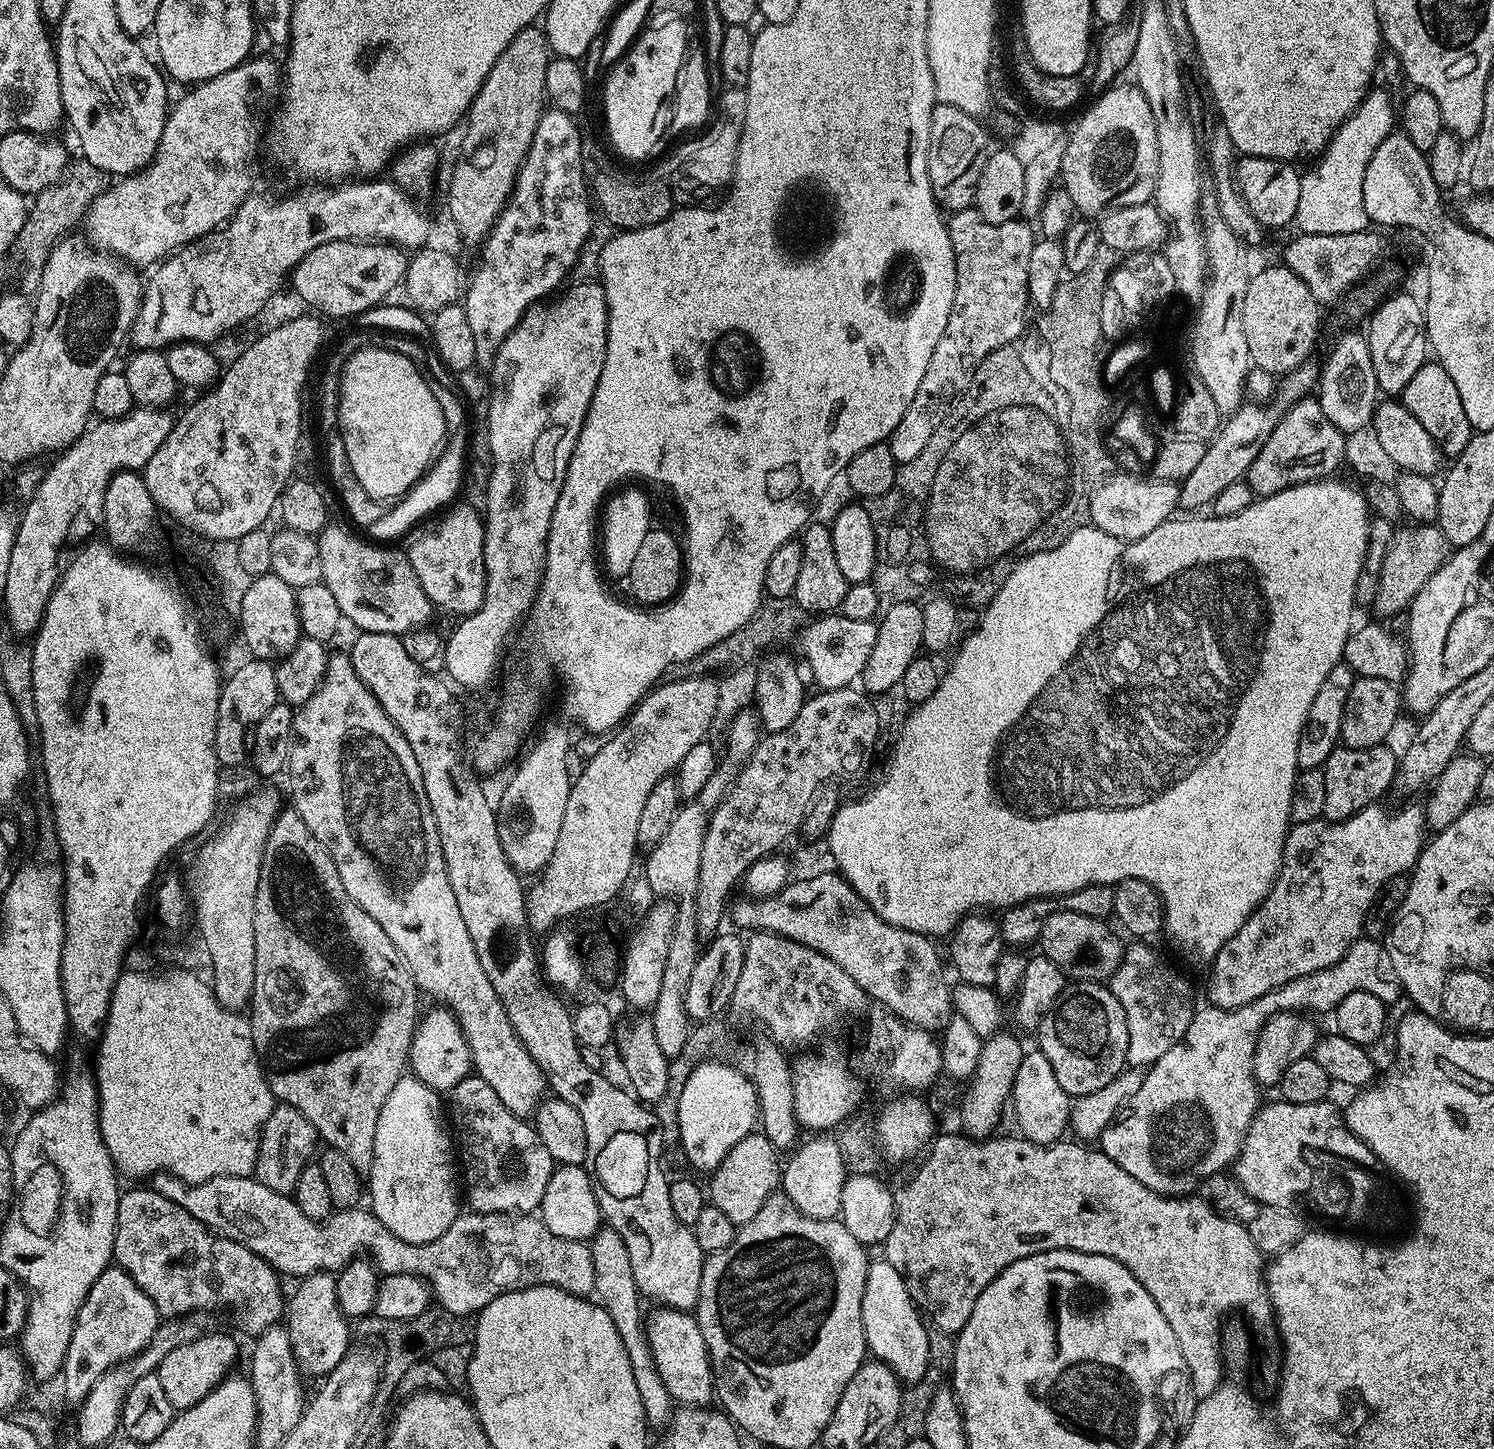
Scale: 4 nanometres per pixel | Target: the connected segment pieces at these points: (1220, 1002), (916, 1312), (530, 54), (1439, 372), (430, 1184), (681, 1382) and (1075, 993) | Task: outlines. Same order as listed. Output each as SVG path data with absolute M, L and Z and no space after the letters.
M1379 803L1371 804L1358 814L1354 814L1349 820L1326 820L1318 819L1301 824L1292 824L1288 829L1288 837L1284 843L1284 861L1280 863L1280 873L1276 875L1276 881L1268 892L1268 897L1242 922L1242 926L1236 934L1224 946L1218 950L1213 958L1208 972L1208 1000L1207 1003L1214 1008L1237 1008L1246 1006L1246 1002L1254 1002L1254 998L1262 998L1262 994L1270 994L1270 990L1278 990L1278 986L1286 986L1286 982L1294 982L1294 978L1302 978L1302 974L1314 974L1314 970L1326 970L1326 966L1334 966L1346 950L1355 940L1361 939L1366 922L1366 914L1370 906L1376 901L1376 895L1382 890L1382 886L1391 876L1405 875L1409 870L1415 868L1416 860L1426 843L1426 825L1424 822L1424 810L1419 803L1408 804L1405 808L1380 808Z
M872 1260L869 1263L866 1290L862 1290L862 1326L868 1352L888 1364L905 1385L916 1384L927 1374L929 1329L925 1317L910 1298L910 1290L906 1290L902 1274L898 1274L888 1260Z
M538 26L523 28L499 55L497 62L494 62L486 82L472 105L468 107L468 129L464 132L464 141L460 144L460 157L452 168L452 181L448 184L448 212L452 215L461 238L468 244L479 245L483 241L512 197L516 175L520 173L522 162L530 150L530 142L534 142L534 130L538 130L538 122L546 110L546 71L551 57L552 52L543 29Z
M1425 362L1410 378L1410 382L1402 393L1402 402L1422 426L1426 426L1426 434L1439 446L1445 457L1455 458L1466 450L1470 442L1473 430L1470 426L1470 418L1466 418L1466 410L1462 407L1462 398L1458 395L1458 389L1450 379L1450 374L1438 362Z
M405 1074L390 1090L390 1098L386 1098L382 1114L378 1114L374 1162L366 1177L366 1192L372 1195L370 1211L402 1242L434 1242L434 1238L442 1238L450 1230L462 1212L458 1160L445 1117L440 1117L440 1100L441 1093Z
M656 1306L651 1310L653 1312L648 1312L646 1316L648 1345L652 1351L654 1366L658 1374L662 1374L662 1382L666 1382L666 1390L677 1405L711 1405L714 1400L712 1364L708 1361L706 1342L702 1338L702 1330L695 1315L691 1311L679 1312L677 1308Z
M1072 982L1065 987L1060 993L1060 997L1054 1002L1054 1006L1050 1006L1050 1010L1040 1019L1038 1025L1038 1033L1040 1032L1040 1044L1038 1050L1042 1054L1046 1054L1046 1059L1050 1061L1050 1067L1054 1069L1054 1075L1058 1077L1058 1083L1062 1085L1062 1090L1066 1090L1066 1094L1073 1098L1092 1094L1096 1090L1102 1089L1108 1082L1115 1078L1120 1072L1125 1070L1128 1064L1128 1031L1126 1030L1126 1014L1122 1010L1122 1002L1118 1002L1118 998L1114 998L1111 987L1105 986L1100 982Z

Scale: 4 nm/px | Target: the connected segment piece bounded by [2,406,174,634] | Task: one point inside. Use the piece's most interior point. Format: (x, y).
(68, 503)

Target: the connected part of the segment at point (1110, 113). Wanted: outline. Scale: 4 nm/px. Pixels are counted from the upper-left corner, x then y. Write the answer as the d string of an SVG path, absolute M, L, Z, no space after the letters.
M1131 83L1119 84L1095 97L1076 129L1063 141L1058 180L1084 218L1099 217L1112 208L1147 204L1156 194L1158 138L1150 102Z

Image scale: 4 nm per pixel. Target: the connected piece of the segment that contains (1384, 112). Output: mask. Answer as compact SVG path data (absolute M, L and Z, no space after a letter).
M1379 86L1369 88L1362 102L1340 123L1340 129L1332 136L1316 164L1300 177L1298 210L1295 227L1306 234L1354 234L1363 232L1370 221L1362 206L1362 178L1366 178L1366 166L1374 158L1374 150L1394 131L1394 104L1388 92Z

